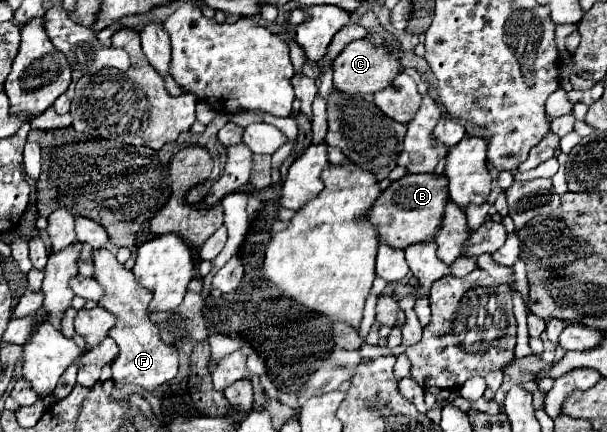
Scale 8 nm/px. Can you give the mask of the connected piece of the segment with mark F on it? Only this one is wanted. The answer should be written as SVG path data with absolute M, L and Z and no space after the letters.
M108 249L94 251L94 267L94 279L106 289L106 295L98 301L98 305L116 317L116 327L110 331L110 337L120 347L120 355L112 361L114 383L118 387L130 383L146 391L154 391L160 385L172 381L178 373L178 351L160 339L160 329L150 319L148 303L152 301L152 293L138 285L134 273L118 263L118 259Z

